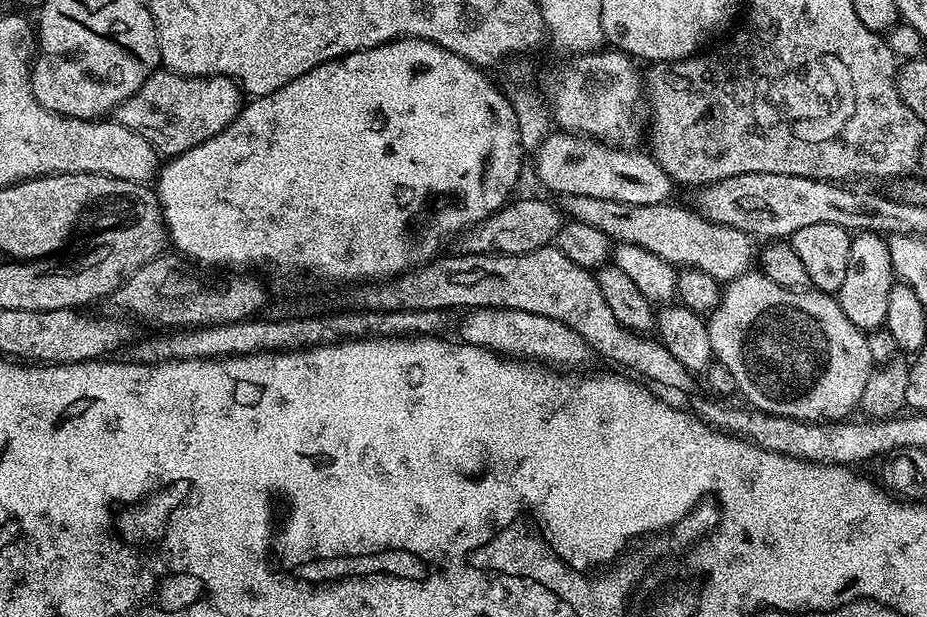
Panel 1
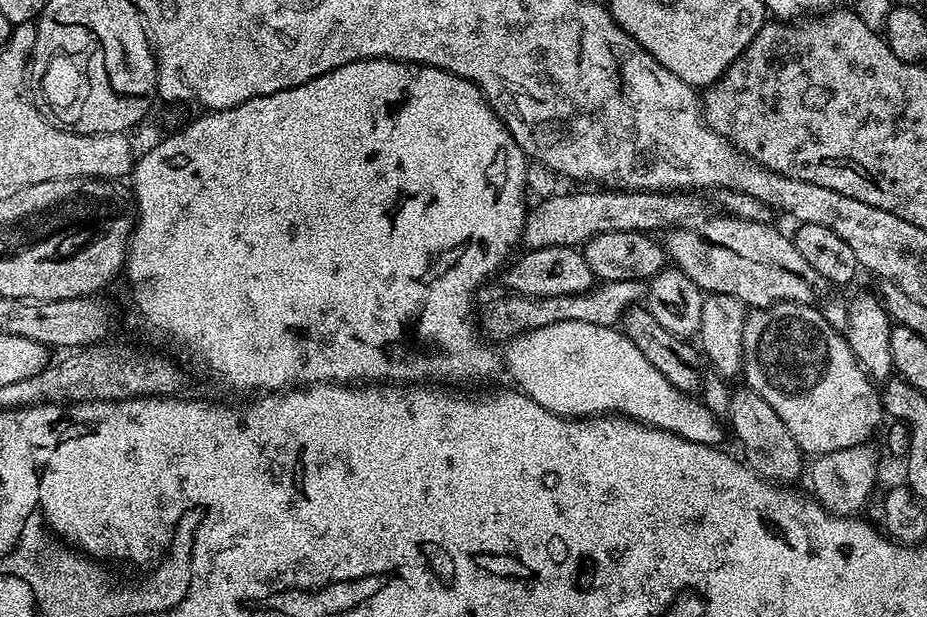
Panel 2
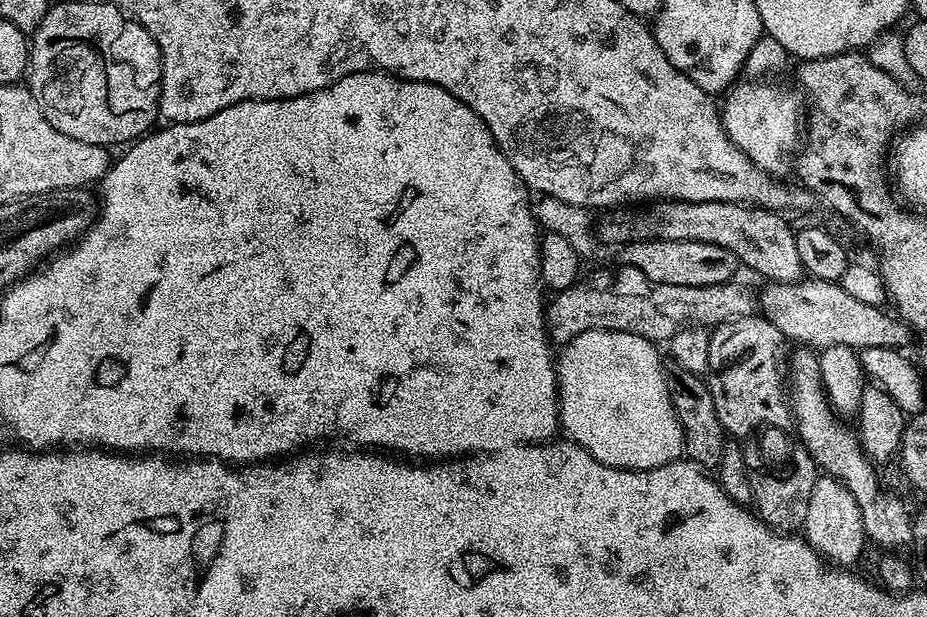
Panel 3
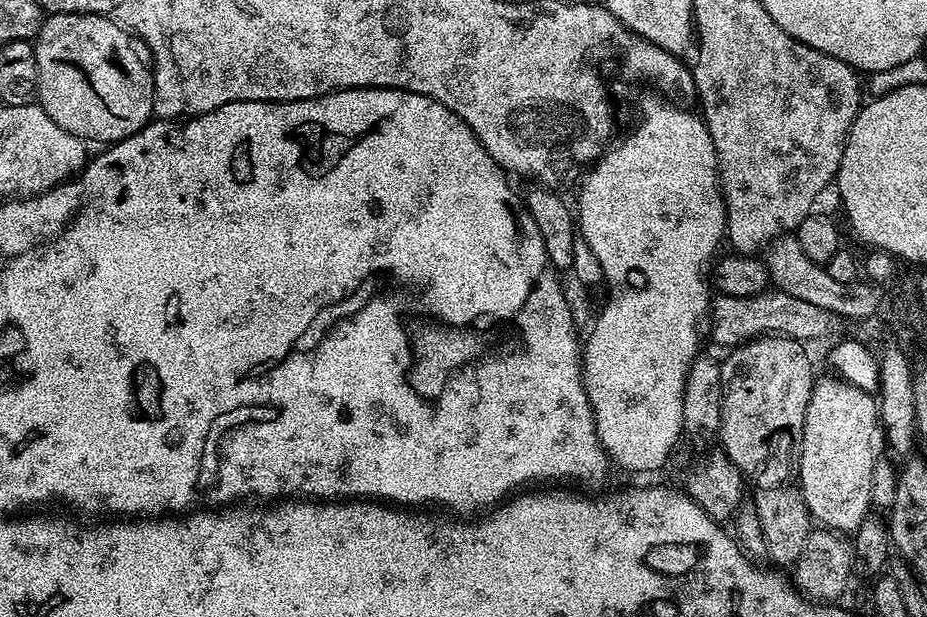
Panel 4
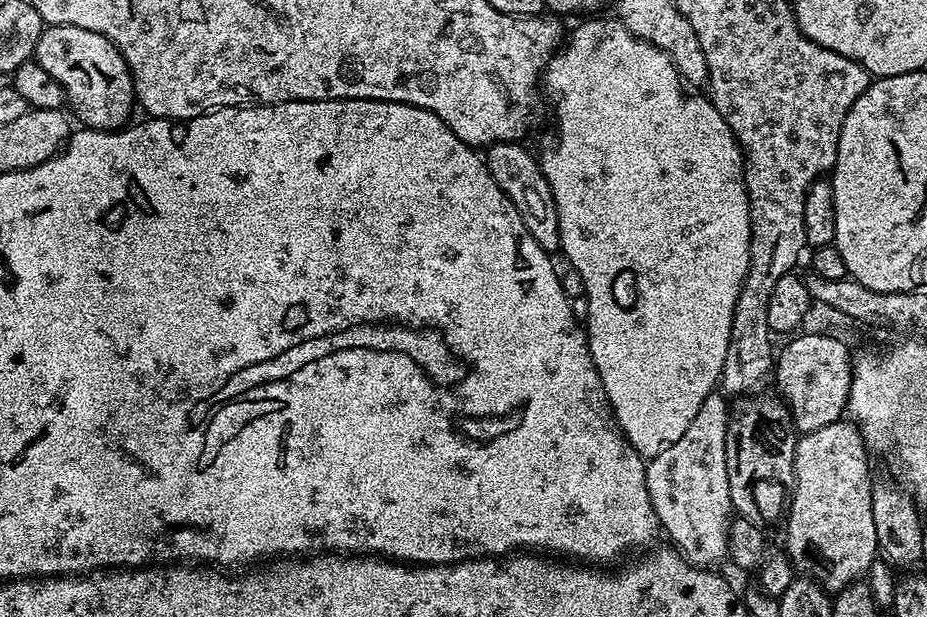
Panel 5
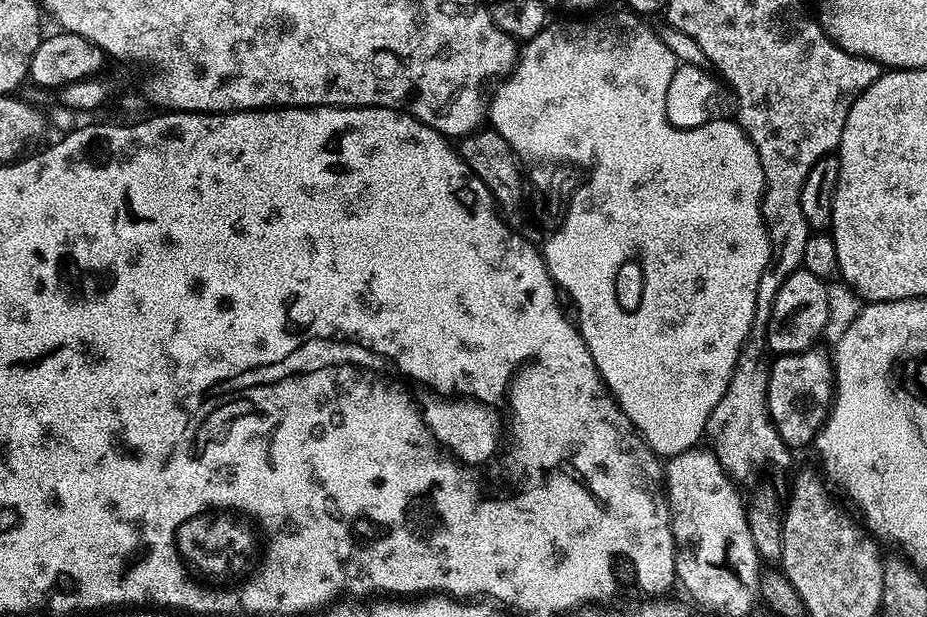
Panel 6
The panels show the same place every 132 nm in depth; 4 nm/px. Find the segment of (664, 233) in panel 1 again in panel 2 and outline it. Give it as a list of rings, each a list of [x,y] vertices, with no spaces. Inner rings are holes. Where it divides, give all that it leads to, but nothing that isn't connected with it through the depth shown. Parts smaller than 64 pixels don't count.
[[[727,214],[717,215],[709,222],[704,236],[695,232],[695,227],[677,226],[663,237],[667,259],[684,272],[686,278],[692,279],[706,294],[726,294],[753,309],[777,303],[812,304],[815,301],[816,287],[821,287],[822,281],[810,262],[798,254],[791,235],[783,236],[778,227],[771,224],[760,225]]]

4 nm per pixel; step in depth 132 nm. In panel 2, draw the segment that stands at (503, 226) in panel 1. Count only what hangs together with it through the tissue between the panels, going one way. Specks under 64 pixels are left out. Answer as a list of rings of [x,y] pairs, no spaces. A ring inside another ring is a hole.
[[[592,190],[596,192],[564,192],[561,196],[548,196],[524,219],[522,244],[525,249],[546,246],[580,248],[598,234],[615,232],[663,233],[677,226],[692,226],[703,214],[698,201],[682,194],[663,192],[626,192],[623,190]]]

